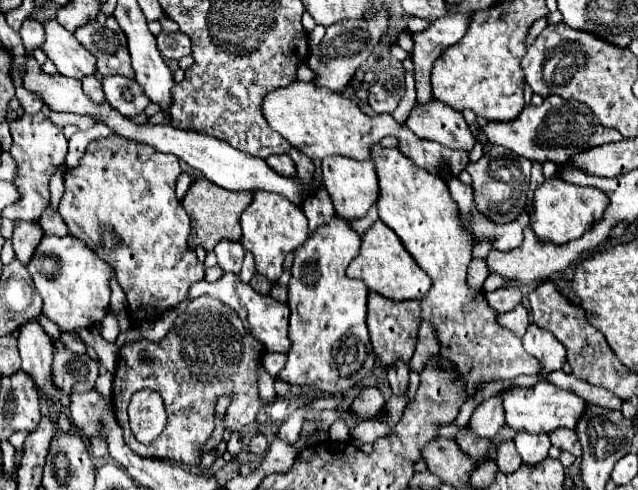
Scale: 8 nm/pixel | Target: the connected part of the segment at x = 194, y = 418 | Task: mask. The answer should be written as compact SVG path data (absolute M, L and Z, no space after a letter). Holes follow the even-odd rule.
M211 296L195 298L189 304L189 308L177 316L173 328L161 342L141 340L141 342L123 346L119 352L119 366L117 366L115 380L113 380L113 402L115 402L117 422L125 430L125 434L123 434L125 444L139 456L161 458L161 460L171 458L177 462L197 466L202 456L199 454L199 448L215 430L215 402L219 396L231 398L231 404L229 404L227 416L225 416L225 430L241 430L243 426L257 420L257 412L265 406L259 396L259 378L257 378L257 370L259 370L259 366L263 366L261 364L263 352L265 352L265 346L261 342L257 342L243 328L237 312L233 312L229 306L225 306L223 302L219 302ZM145 388L159 392L167 406L167 428L151 444L137 442L127 424L127 404L137 390L145 390Z

